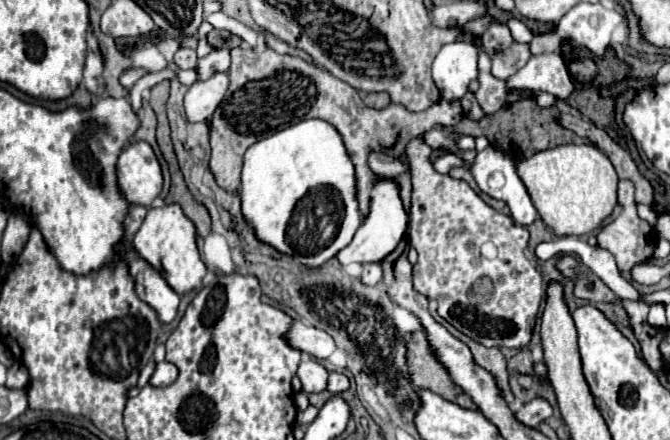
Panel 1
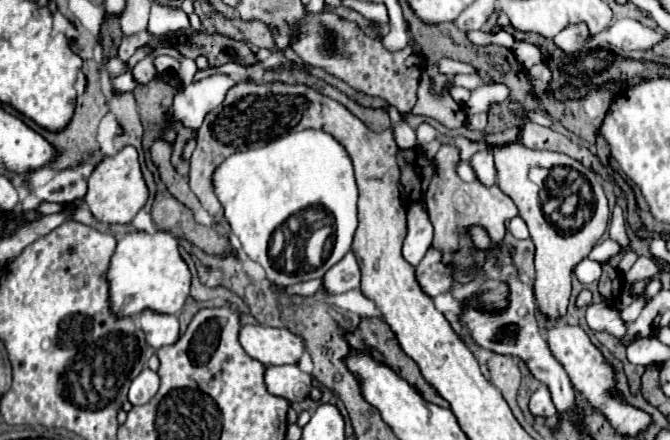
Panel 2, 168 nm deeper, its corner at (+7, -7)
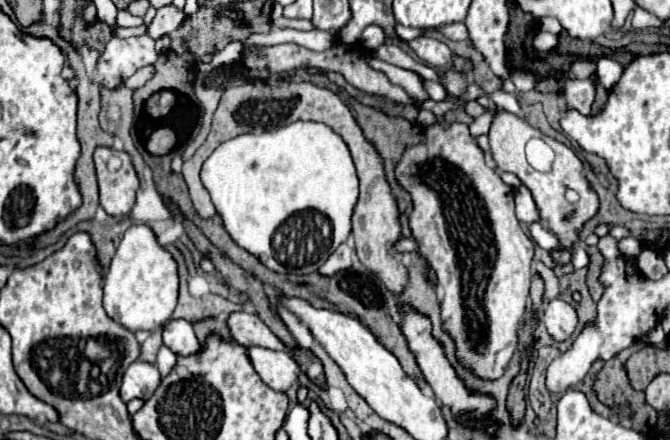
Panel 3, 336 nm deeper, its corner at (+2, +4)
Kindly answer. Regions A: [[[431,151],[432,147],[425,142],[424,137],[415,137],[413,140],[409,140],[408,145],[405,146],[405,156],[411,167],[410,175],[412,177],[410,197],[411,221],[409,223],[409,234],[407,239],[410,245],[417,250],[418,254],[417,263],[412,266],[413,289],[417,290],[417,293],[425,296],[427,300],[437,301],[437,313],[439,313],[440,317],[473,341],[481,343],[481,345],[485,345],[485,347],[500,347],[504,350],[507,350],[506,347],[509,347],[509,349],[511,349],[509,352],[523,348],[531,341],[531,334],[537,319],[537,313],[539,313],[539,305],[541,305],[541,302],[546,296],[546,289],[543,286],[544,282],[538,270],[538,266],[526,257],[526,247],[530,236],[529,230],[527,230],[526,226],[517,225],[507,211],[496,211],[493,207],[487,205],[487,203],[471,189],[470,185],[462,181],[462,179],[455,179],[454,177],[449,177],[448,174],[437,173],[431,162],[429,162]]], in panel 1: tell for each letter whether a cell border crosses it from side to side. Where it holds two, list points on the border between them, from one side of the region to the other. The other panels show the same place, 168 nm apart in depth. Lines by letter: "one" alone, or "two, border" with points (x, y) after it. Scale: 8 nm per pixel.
A: one

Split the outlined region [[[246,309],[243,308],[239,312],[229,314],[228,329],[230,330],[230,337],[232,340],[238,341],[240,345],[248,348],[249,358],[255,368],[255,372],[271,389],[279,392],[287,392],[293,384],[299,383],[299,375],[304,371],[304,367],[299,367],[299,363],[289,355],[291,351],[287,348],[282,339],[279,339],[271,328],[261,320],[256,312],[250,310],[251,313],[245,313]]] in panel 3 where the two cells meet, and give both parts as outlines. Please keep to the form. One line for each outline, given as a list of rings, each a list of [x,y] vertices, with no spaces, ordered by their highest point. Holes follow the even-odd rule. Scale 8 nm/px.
[[[243,308],[239,312],[229,314],[228,329],[232,340],[238,341],[244,347],[263,347],[277,351],[289,350],[282,339],[279,339],[271,328],[261,320],[256,312],[250,310],[251,313],[245,313]]]
[[[248,347],[249,358],[255,368],[255,372],[271,389],[279,392],[287,392],[293,384],[299,383],[299,375],[304,371],[304,367],[299,367],[299,363],[289,355],[291,351],[264,349],[263,347]]]

